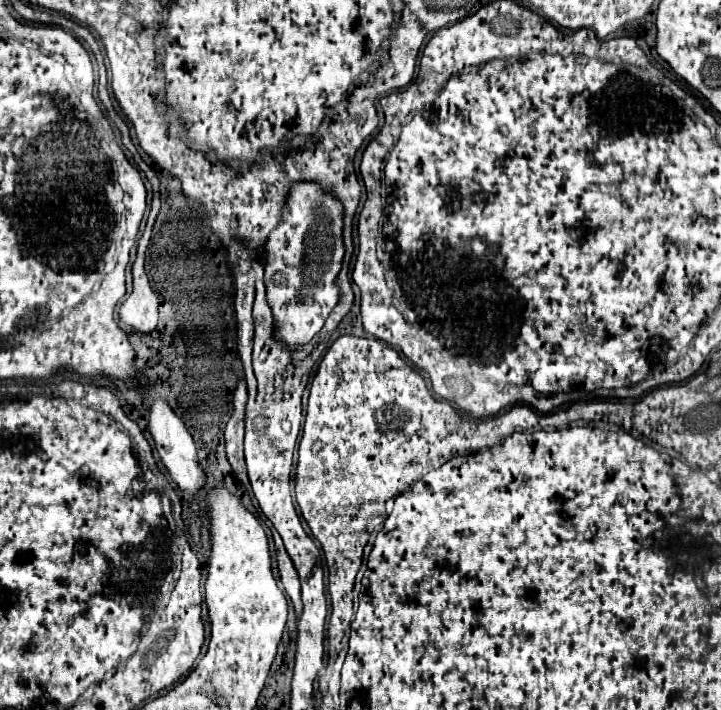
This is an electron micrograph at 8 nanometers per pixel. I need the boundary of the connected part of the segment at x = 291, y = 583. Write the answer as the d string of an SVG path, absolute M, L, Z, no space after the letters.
M275 541L275 549L277 549L277 567L279 567L279 575L281 575L281 583L287 591L287 597L291 599L293 607L295 607L295 615L299 619L301 611L303 611L303 603L301 603L301 587L299 587L299 577L297 571L293 567L291 557L287 555L283 543Z

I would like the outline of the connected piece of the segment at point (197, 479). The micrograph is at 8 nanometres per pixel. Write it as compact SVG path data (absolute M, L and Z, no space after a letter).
M157 399L157 401L151 401L151 407L149 407L149 425L147 425L149 433L153 435L155 439L155 447L159 451L159 457L163 461L163 465L167 467L171 479L177 483L177 487L185 493L191 493L195 495L197 491L201 491L207 483L205 479L205 473L199 469L199 463L197 463L197 451L195 451L195 443L189 435L189 431L185 429L183 421L171 411L171 407L163 401L163 399Z

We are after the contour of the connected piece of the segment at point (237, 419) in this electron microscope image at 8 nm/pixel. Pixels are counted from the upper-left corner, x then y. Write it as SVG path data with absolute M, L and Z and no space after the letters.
M237 383L235 411L225 427L225 443L227 443L227 459L235 471L235 475L245 475L245 459L243 459L243 433L245 433L245 405L247 405L247 387L245 383Z

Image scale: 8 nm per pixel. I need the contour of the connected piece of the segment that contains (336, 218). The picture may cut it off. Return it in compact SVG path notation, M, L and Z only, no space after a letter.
M295 181L289 189L287 201L281 209L281 219L275 231L269 233L265 241L265 287L267 287L267 303L273 311L273 327L275 337L293 351L299 345L307 345L325 325L325 319L333 311L333 307L341 299L341 291L335 283L341 261L345 255L343 247L343 205L331 193L327 193L315 181Z

